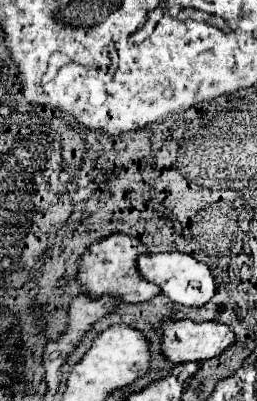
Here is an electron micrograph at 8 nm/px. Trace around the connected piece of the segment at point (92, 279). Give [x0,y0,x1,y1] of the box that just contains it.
[78,234,162,302]

